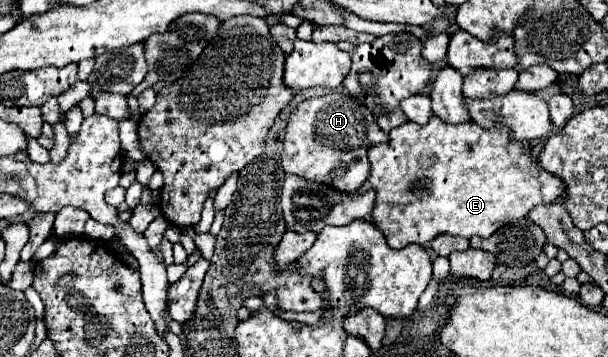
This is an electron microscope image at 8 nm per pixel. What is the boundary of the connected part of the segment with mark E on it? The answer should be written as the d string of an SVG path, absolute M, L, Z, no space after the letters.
M433 116L425 126L407 122L393 128L389 138L389 142L369 148L371 172L359 192L375 190L375 208L369 222L383 232L391 248L405 248L409 244L429 246L439 234L461 236L467 240L471 236L489 238L507 222L527 216L533 206L551 204L561 196L565 186L561 178L545 172L531 160L531 152L525 152L527 142L509 142L509 132L501 130L501 126L497 126L497 130L485 130L475 122L453 126Z

